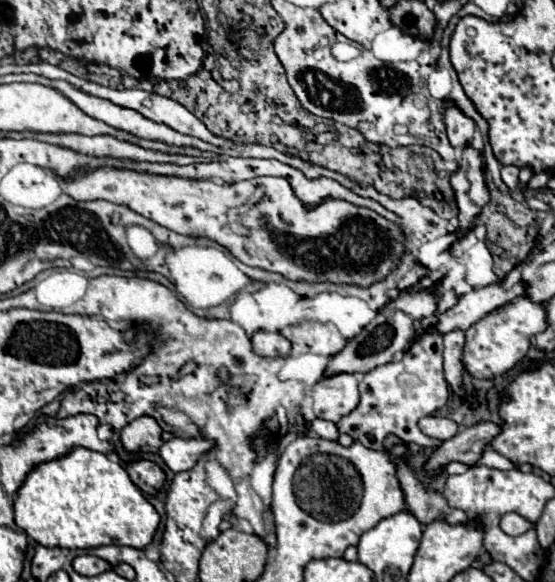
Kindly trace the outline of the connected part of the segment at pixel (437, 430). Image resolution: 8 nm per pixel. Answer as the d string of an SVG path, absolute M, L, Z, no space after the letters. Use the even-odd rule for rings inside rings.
M424 416L420 422L418 422L420 430L430 436L430 438L436 438L436 440L448 440L452 438L456 432L458 432L458 424L448 420L448 418L438 418L438 416Z

